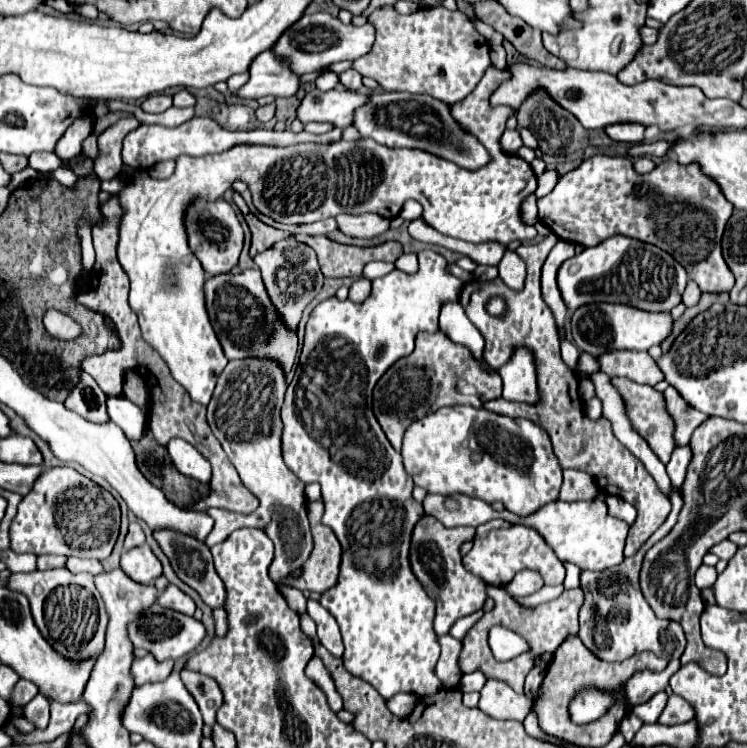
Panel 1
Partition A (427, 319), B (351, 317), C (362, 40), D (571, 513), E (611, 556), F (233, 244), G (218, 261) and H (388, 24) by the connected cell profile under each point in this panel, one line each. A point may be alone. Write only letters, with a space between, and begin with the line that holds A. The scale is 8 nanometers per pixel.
A B
C
D E
F G
H

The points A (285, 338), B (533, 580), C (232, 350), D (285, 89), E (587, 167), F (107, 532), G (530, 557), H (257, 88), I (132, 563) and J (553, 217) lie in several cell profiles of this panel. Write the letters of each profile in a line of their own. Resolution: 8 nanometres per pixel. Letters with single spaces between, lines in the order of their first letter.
A C
B
D H
E J
F
G
I

